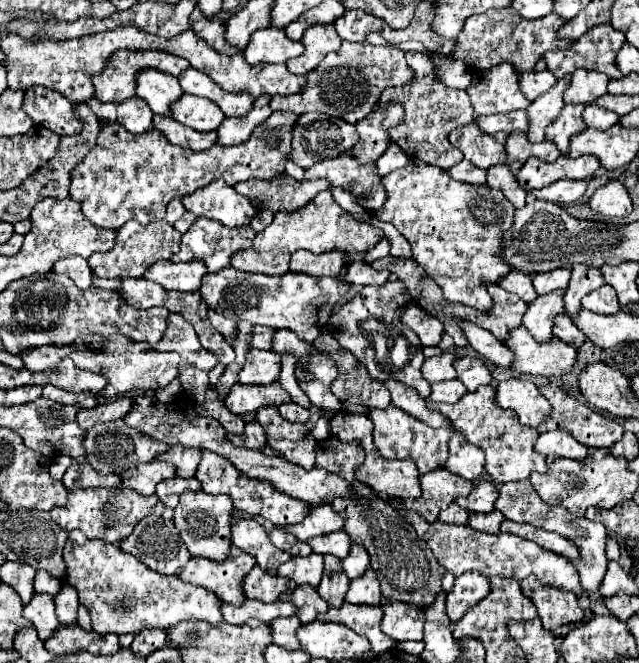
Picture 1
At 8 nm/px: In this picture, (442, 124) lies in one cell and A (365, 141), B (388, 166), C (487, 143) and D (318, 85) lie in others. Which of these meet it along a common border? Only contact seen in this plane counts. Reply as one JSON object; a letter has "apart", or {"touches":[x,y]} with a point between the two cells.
{"A":{"touches":[400,122]},"B":{"touches":[402,150]},"C":{"touches":[453,144]},"D":{"touches":[402,84]}}

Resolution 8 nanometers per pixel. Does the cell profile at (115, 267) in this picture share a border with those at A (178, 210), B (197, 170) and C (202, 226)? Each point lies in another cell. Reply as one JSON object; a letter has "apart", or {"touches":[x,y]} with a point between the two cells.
{"A":{"touches":[168,223]},"B":{"touches":[140,222]},"C":{"touches":[178,248]}}

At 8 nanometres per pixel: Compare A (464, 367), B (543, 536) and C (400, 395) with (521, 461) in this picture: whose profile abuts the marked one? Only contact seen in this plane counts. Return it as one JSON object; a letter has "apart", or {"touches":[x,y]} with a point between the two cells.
{"A":{"touches":[479,387]},"B":"apart","C":{"touches":[441,414]}}

